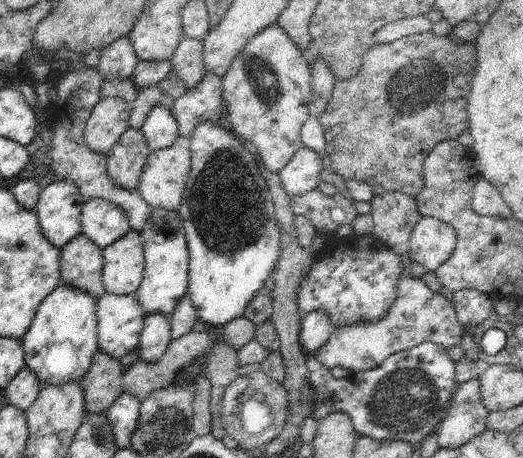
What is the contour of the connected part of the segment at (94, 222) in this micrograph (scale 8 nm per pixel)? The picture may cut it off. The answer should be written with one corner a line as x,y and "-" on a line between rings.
93,198
83,203
80,230
104,250
129,231
129,217
120,206

